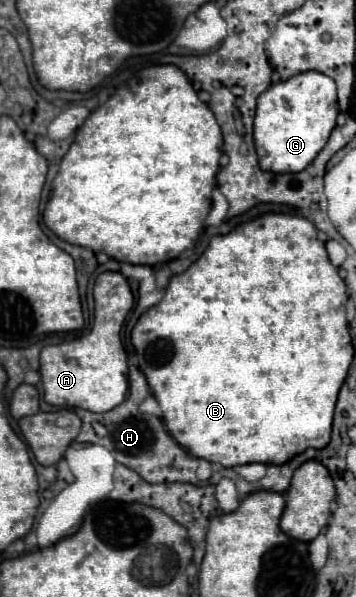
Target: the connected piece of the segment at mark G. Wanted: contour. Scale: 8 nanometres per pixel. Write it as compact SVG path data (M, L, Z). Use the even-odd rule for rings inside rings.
M301 72L289 80L271 84L257 98L255 112L255 152L261 170L267 172L301 172L325 146L339 114L337 86L321 72Z

